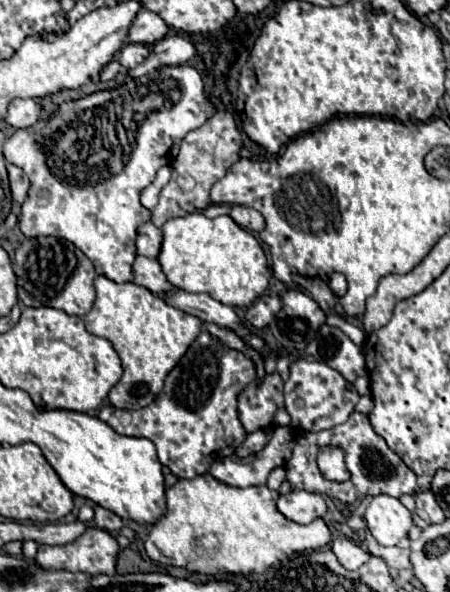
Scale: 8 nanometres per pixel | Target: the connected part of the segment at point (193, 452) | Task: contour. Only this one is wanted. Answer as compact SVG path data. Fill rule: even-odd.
M201 331L167 375L165 389L151 405L137 411L105 405L99 409L97 417L121 435L151 439L165 467L181 479L193 479L199 471L205 473L205 461L232 455L237 445L245 441L245 429L237 415L237 397L255 381L255 375L255 363L243 351L229 349L217 337ZM125 415L131 415L127 425Z

